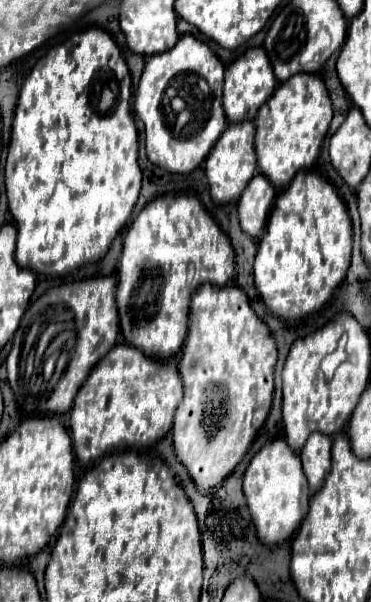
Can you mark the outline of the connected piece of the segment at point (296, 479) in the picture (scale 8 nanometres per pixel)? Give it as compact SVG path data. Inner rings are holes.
M275 439L267 443L251 459L243 475L243 493L257 527L257 537L267 547L289 541L301 525L301 519L305 519L305 511L309 511L311 491L301 467L301 459L295 451L291 451L285 439Z

